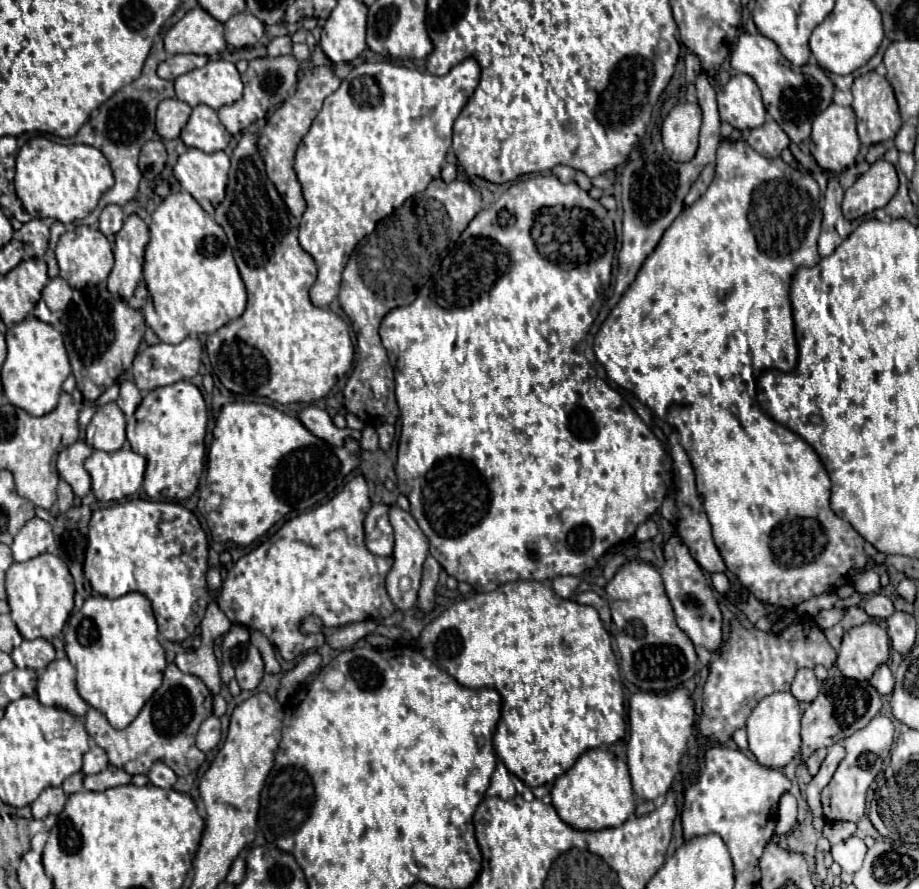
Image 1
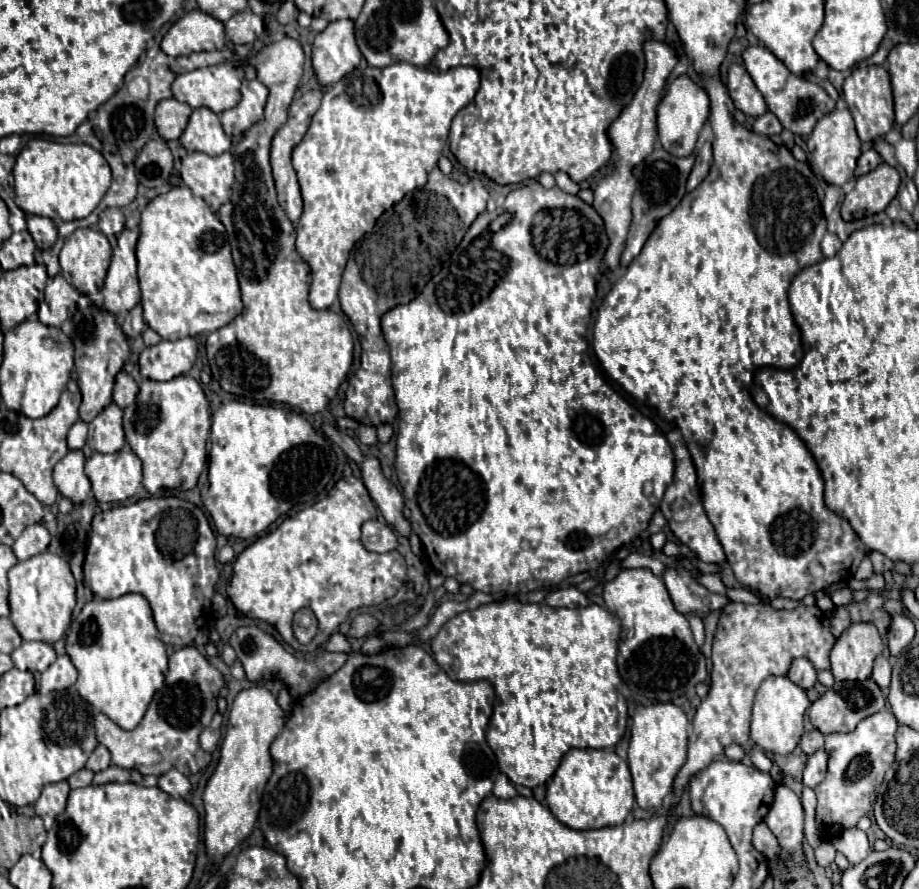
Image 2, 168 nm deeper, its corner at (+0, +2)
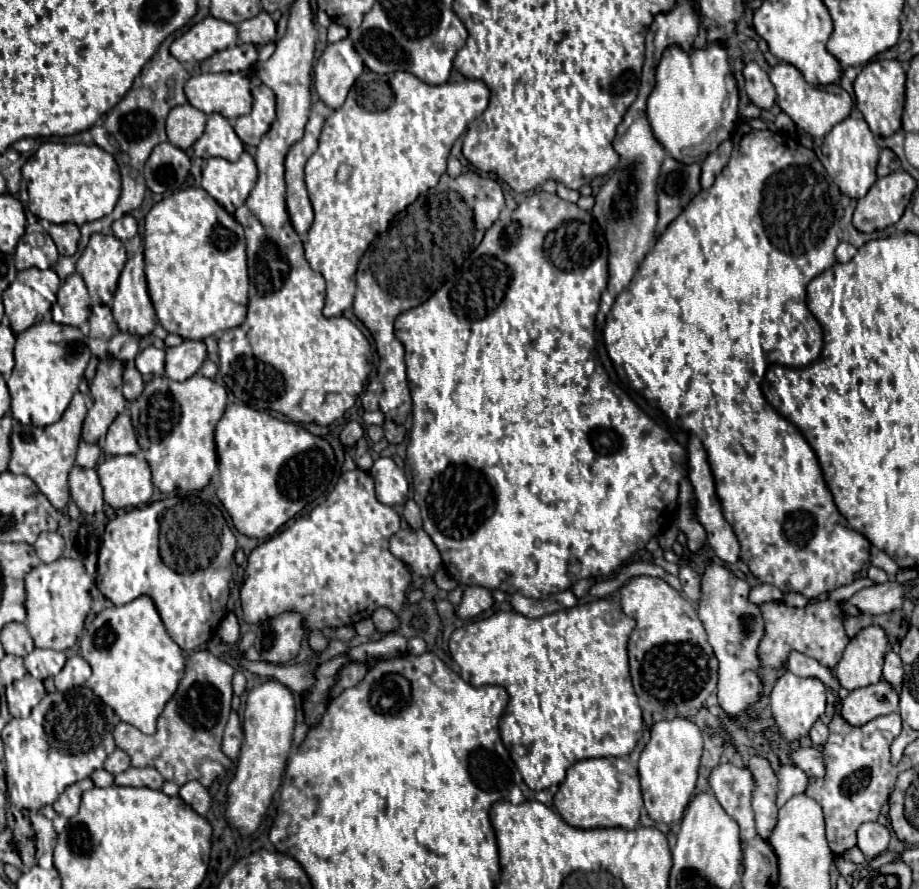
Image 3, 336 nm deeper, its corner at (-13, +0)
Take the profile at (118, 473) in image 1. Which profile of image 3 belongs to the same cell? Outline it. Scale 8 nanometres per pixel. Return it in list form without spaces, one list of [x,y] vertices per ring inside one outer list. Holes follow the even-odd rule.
[[[108,456],[96,466],[96,472],[104,488],[104,502],[112,508],[138,508],[150,502],[154,488],[150,482],[150,466],[142,456]]]

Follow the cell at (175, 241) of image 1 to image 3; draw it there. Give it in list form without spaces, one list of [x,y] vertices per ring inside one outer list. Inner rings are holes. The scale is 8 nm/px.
[[[181,188],[166,196],[146,214],[144,230],[144,264],[148,294],[156,316],[166,332],[190,340],[204,340],[216,332],[236,328],[246,318],[248,306],[248,266],[246,266],[246,238],[242,226],[228,214],[206,190]]]

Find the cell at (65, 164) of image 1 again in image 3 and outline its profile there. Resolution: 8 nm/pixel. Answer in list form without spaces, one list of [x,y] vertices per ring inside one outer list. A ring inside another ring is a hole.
[[[44,142],[22,168],[28,186],[28,208],[52,224],[72,222],[82,226],[110,214],[120,198],[120,170],[116,160],[96,144]]]

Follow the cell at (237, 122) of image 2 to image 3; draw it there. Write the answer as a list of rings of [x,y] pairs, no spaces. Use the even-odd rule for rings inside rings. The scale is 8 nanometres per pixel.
[[[260,84],[252,88],[252,96],[254,96],[252,112],[248,116],[236,118],[234,122],[234,130],[246,146],[258,146],[260,138],[268,132],[268,128],[276,118],[276,110],[274,110],[276,98],[268,86]]]

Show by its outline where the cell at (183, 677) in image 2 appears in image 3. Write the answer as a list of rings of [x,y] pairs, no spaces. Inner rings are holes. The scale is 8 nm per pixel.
[[[200,650],[186,660],[186,674],[176,690],[176,694],[166,704],[158,720],[156,734],[142,734],[138,728],[120,722],[114,730],[114,740],[120,750],[124,750],[132,766],[156,768],[166,780],[184,786],[190,780],[202,782],[210,788],[218,774],[226,772],[232,766],[232,760],[220,750],[224,726],[230,714],[232,700],[232,676],[234,668],[208,650]]]

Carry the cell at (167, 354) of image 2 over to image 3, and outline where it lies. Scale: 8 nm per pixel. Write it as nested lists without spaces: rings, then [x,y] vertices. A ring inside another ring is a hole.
[[[184,340],[176,348],[166,348],[166,376],[186,380],[194,376],[206,360],[206,346],[200,340]]]

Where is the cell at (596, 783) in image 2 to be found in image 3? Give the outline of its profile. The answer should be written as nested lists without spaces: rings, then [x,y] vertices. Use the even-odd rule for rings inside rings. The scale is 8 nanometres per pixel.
[[[588,758],[566,772],[566,780],[554,796],[554,806],[566,824],[574,828],[626,828],[634,830],[642,810],[638,770],[626,758]]]

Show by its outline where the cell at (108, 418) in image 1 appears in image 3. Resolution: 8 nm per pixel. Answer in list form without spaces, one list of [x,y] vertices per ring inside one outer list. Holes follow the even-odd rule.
[[[120,414],[112,426],[108,428],[106,440],[102,444],[104,454],[108,456],[118,456],[118,454],[138,454],[140,446],[136,442],[136,434],[130,422],[128,414]]]

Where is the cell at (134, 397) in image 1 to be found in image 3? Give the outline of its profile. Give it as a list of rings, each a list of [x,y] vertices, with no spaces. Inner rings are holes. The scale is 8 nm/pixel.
[[[126,366],[124,368],[124,398],[128,402],[136,400],[142,390],[144,390],[144,380],[142,380],[142,374],[136,370],[136,366]]]

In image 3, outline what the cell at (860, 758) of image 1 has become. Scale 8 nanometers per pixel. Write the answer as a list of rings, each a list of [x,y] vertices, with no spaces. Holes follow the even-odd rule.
[[[838,710],[830,724],[830,736],[822,748],[826,762],[824,778],[810,778],[806,796],[814,798],[826,818],[826,838],[834,856],[842,856],[846,850],[856,846],[856,830],[864,820],[876,820],[880,808],[888,802],[900,766],[890,764],[890,744],[902,730],[900,714],[886,714],[866,722],[866,726],[850,726]]]

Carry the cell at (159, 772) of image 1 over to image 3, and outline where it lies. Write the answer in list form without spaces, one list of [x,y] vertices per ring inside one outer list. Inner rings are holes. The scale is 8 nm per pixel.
[[[192,780],[192,782],[188,782],[188,784],[184,784],[184,786],[180,788],[180,798],[182,798],[188,806],[192,806],[192,810],[198,812],[200,816],[206,816],[206,812],[210,810],[210,794],[208,794],[208,790],[206,790],[200,782],[196,782],[196,780]]]

